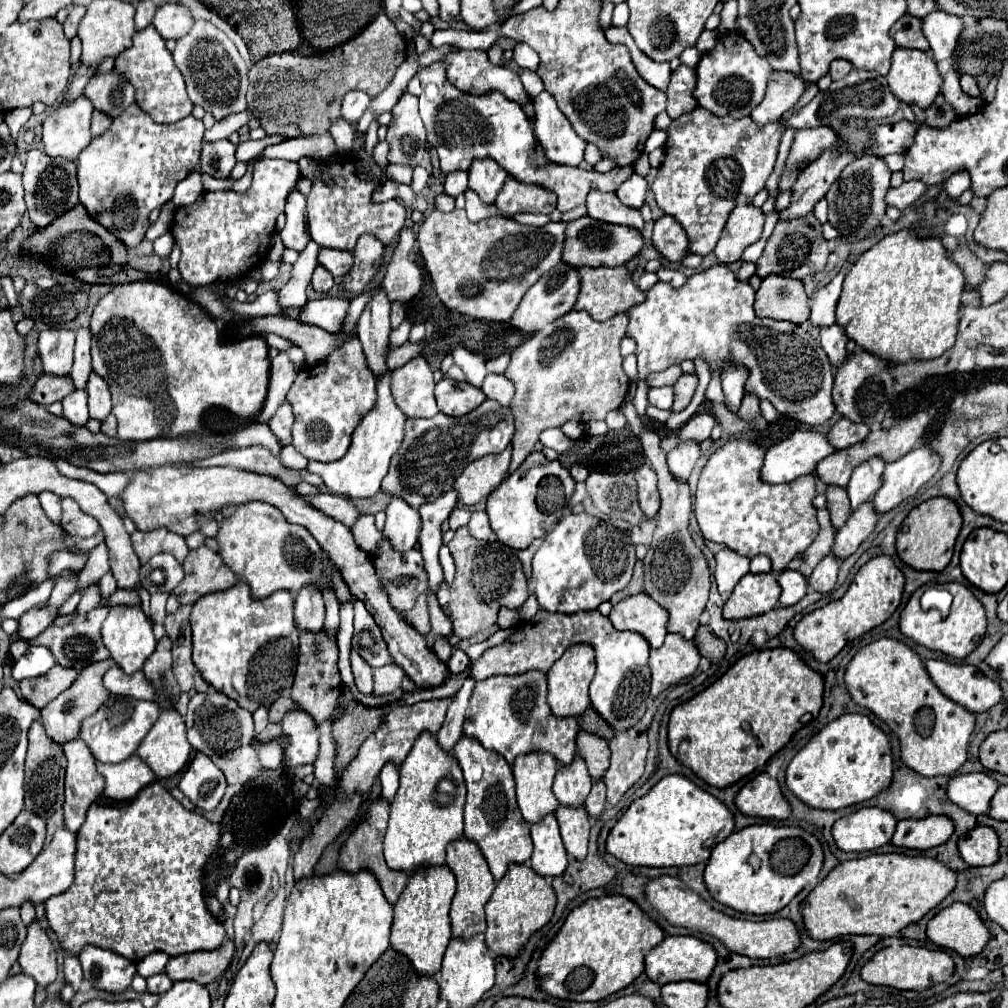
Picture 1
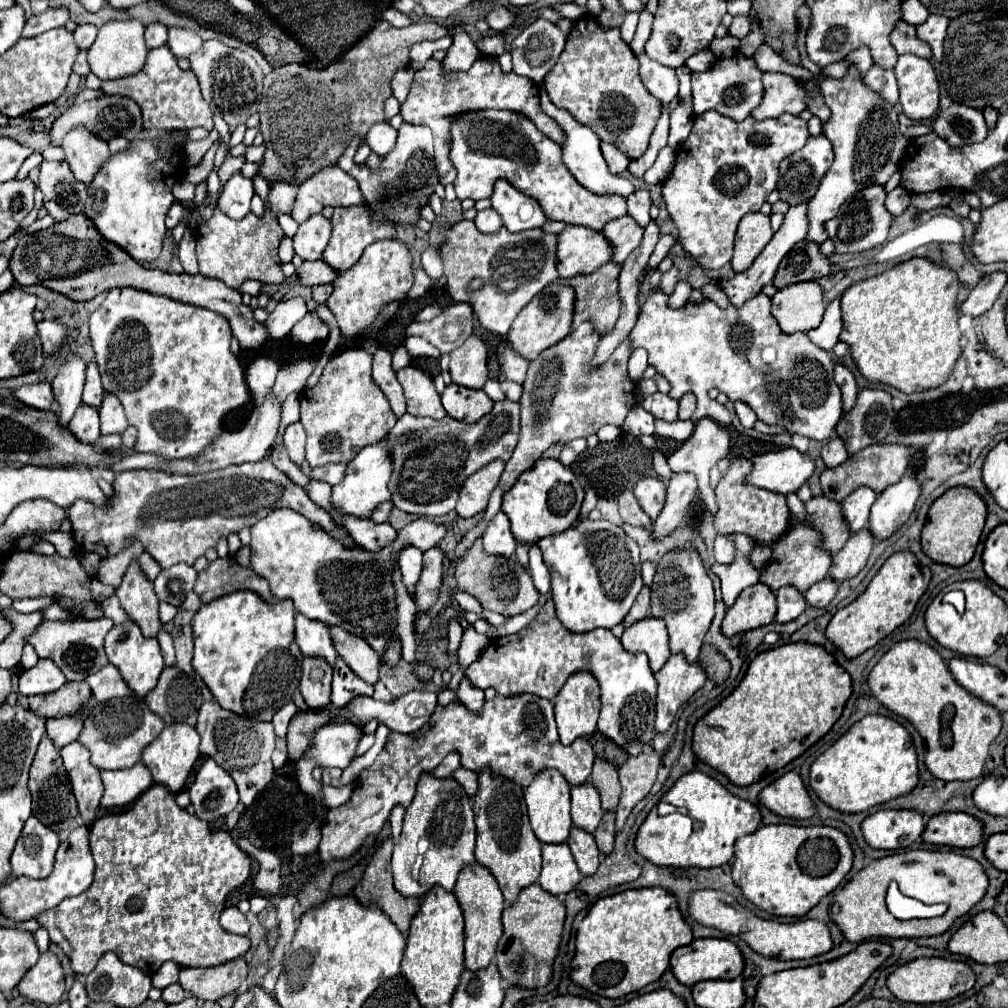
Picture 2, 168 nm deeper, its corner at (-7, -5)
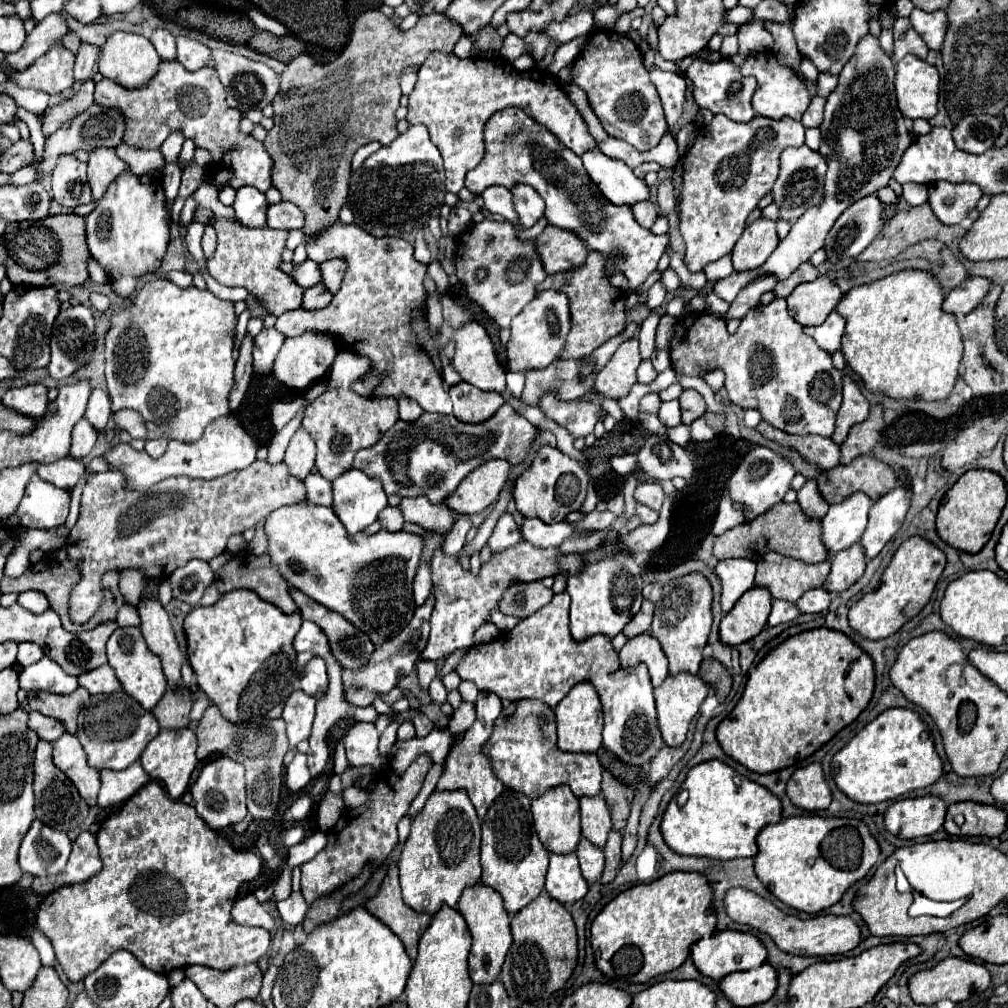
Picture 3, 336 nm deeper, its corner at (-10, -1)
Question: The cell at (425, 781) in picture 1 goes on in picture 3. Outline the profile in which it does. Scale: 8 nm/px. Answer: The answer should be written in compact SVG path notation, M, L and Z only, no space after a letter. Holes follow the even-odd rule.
M434 791L432 797L428 797L426 807L414 817L412 821L412 833L408 841L402 845L402 857L398 863L400 869L400 885L404 903L412 907L418 913L436 915L442 905L456 907L462 891L470 885L480 883L482 867L480 867L480 821L476 815L476 809L472 807L468 795L464 791Z

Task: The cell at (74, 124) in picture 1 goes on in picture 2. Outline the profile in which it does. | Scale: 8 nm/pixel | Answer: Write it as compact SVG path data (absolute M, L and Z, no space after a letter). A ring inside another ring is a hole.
M73 127L73 131L69 131L61 141L61 149L65 151L65 161L75 179L81 179L85 185L111 155L107 143L97 139L97 135L89 135L85 127Z

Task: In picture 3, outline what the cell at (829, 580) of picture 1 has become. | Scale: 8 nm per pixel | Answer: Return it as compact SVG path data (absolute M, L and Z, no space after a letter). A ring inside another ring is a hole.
M810 589L798 601L796 607L800 613L822 613L830 605L830 593L826 589Z

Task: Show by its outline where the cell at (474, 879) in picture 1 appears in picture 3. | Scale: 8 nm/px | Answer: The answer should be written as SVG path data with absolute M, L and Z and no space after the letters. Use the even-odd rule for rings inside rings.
M482 883L474 887L466 887L458 901L458 911L464 917L470 933L472 933L472 951L468 959L468 969L470 969L470 979L480 985L494 983L500 977L500 969L504 963L504 957L512 945L512 935L510 935L510 917L506 909L502 907L502 897L492 891L492 887L486 887Z

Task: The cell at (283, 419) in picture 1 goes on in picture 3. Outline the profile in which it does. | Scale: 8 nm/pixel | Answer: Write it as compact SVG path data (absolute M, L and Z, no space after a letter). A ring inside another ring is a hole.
M300 427L290 439L290 445L284 455L284 465L288 467L292 477L304 481L314 467L314 457L316 457L314 439Z

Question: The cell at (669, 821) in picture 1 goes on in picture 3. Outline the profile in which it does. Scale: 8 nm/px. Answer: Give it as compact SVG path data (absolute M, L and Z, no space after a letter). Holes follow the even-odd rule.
M718 759L692 767L682 787L690 793L686 805L668 805L662 819L664 841L680 855L710 859L754 857L758 851L756 837L760 829L782 819L782 803L774 793L736 773Z

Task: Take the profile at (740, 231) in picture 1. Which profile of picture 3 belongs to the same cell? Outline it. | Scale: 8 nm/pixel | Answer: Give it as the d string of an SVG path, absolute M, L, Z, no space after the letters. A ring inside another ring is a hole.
M762 217L756 219L750 227L744 229L732 251L734 271L748 271L760 267L776 249L778 241L780 239L776 235L776 221Z

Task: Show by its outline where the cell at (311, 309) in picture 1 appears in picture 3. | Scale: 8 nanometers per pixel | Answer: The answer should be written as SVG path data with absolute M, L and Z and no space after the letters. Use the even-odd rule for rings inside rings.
M304 333L300 337L290 337L284 341L276 363L274 363L274 377L284 383L286 387L292 389L300 389L306 391L308 387L312 387L314 383L326 379L326 375L332 369L332 363L336 359L336 345L334 339L330 335L322 335L322 333Z

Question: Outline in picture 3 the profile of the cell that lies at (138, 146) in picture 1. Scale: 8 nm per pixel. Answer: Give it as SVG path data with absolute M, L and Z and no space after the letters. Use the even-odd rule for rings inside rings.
M124 171L96 203L96 209L86 217L88 251L106 271L108 283L122 299L130 299L140 279L160 267L168 241L166 199L158 179L154 183L140 183L140 177Z

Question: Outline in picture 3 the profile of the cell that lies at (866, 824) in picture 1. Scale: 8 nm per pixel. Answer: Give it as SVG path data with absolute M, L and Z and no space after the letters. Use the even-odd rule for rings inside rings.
M934 795L900 799L888 807L884 823L892 835L902 839L916 839L942 829L946 809L946 801Z

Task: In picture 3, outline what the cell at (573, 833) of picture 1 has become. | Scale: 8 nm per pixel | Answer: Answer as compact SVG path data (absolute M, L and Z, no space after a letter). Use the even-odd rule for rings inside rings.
M580 839L580 845L576 849L582 875L588 883L596 883L602 877L604 871L604 853L596 845L592 845L588 839Z

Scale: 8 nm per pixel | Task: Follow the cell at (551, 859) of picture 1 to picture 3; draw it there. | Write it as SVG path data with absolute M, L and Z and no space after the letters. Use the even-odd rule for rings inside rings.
M574 853L550 855L546 891L552 899L556 899L562 905L572 905L586 897L588 883L580 875L578 859Z

